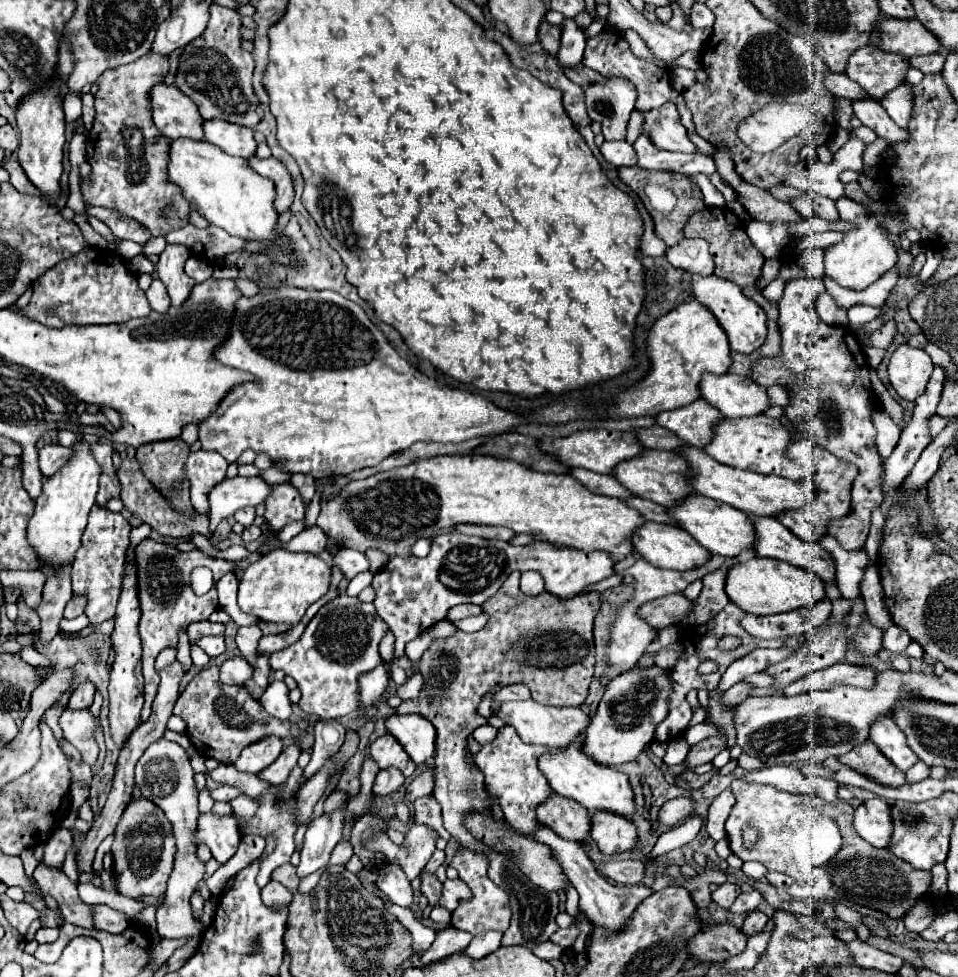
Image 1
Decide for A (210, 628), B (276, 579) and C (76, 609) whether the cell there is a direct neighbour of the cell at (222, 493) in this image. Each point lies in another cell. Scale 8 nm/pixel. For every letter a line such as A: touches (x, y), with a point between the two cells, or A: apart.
A: apart
B: apart
C: apart

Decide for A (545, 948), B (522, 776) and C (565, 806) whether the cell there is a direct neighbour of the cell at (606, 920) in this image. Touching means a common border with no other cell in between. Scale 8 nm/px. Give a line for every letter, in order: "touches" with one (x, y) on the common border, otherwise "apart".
A: apart
B: touches (533, 828)
C: touches (558, 834)

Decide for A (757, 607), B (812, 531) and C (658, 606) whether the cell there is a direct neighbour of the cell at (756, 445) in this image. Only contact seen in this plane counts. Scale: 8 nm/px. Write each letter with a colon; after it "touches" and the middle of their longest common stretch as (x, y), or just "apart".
A: apart
B: touches (813, 472)
C: apart

